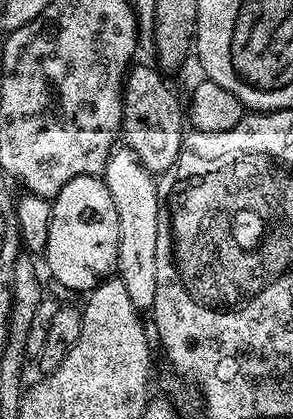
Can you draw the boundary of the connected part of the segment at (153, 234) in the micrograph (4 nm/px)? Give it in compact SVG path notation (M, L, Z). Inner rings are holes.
M120 145L108 156L102 172L106 189L114 197L114 209L118 209L118 261L115 274L126 285L130 301L134 301L137 311L147 312L154 305L154 293L158 293L158 193L157 180L153 172L147 171L138 161L138 157L126 145Z

